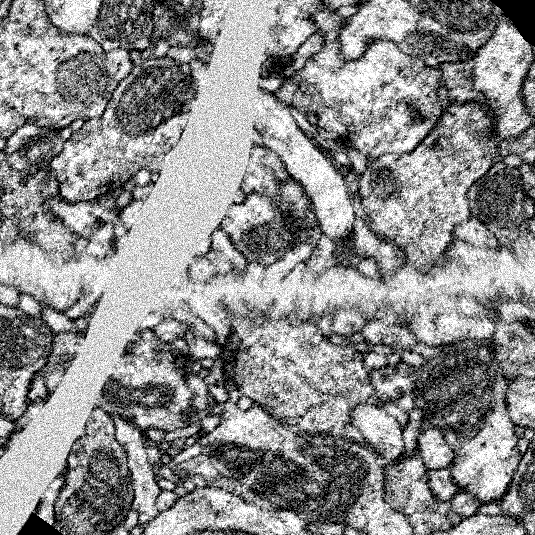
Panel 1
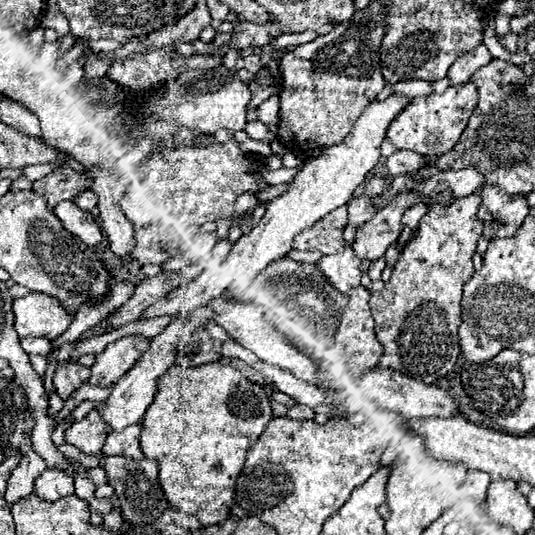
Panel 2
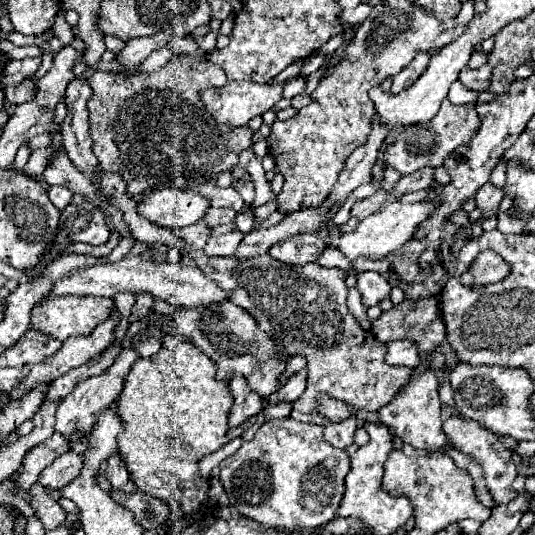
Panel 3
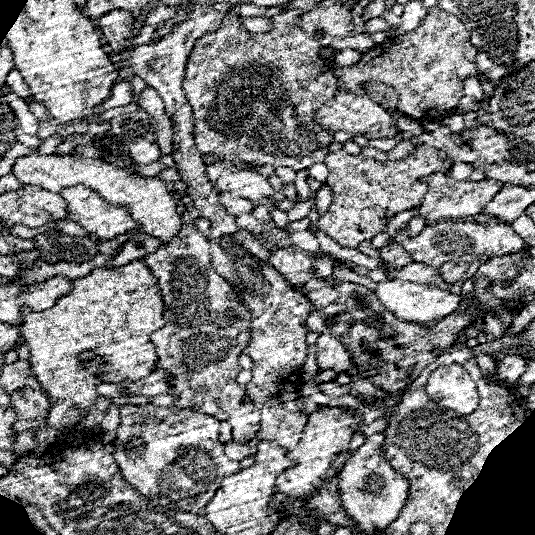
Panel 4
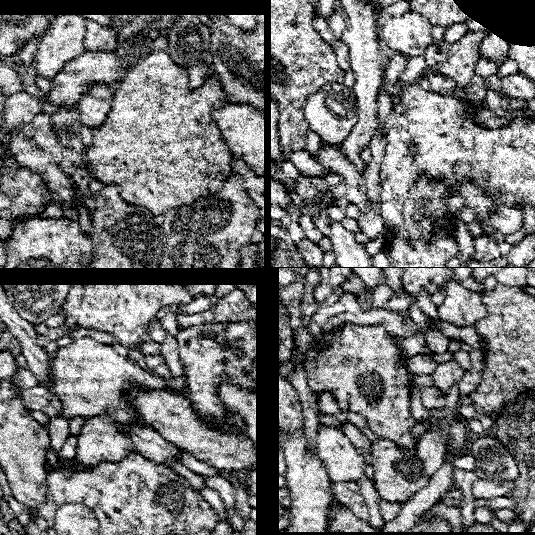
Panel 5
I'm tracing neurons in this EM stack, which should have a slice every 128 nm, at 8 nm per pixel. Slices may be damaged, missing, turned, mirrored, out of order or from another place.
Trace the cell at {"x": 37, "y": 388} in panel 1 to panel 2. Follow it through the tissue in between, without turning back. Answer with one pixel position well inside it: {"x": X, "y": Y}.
{"x": 363, "y": 0}

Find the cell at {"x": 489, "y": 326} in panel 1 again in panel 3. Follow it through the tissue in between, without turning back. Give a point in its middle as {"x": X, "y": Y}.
{"x": 77, "y": 412}

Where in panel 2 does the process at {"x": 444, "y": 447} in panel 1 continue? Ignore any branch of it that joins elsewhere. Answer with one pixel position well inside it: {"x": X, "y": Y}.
{"x": 78, "y": 222}

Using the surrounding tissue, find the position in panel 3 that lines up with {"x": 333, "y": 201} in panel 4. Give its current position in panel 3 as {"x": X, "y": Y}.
{"x": 286, "y": 176}

